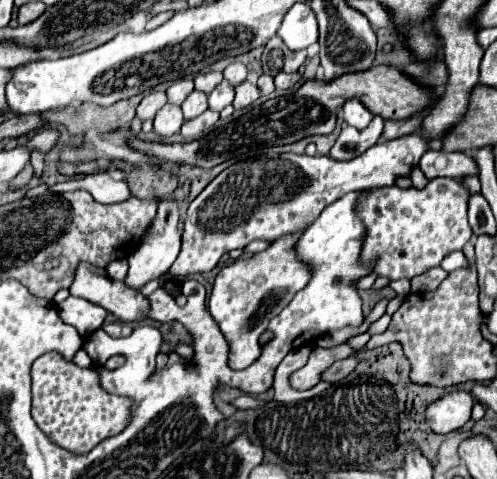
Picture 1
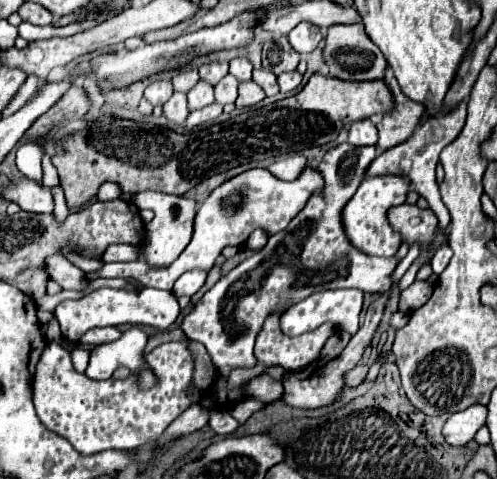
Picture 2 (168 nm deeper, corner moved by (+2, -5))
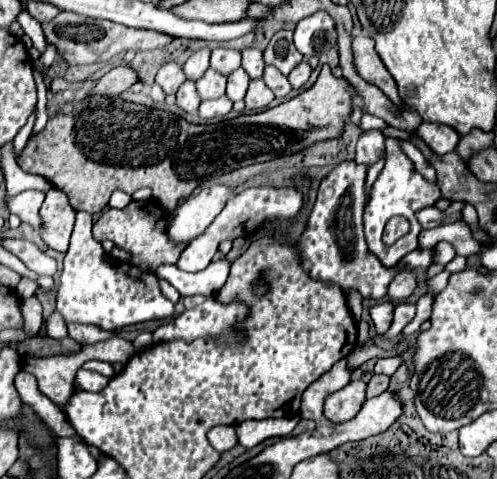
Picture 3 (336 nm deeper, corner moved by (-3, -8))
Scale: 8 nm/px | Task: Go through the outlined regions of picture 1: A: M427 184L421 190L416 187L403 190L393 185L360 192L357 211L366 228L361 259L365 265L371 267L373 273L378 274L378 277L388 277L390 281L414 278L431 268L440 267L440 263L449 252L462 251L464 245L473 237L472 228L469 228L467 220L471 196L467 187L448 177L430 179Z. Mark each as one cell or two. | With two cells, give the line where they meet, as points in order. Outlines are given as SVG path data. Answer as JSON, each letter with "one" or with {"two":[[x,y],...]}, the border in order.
{"A":"one"}

